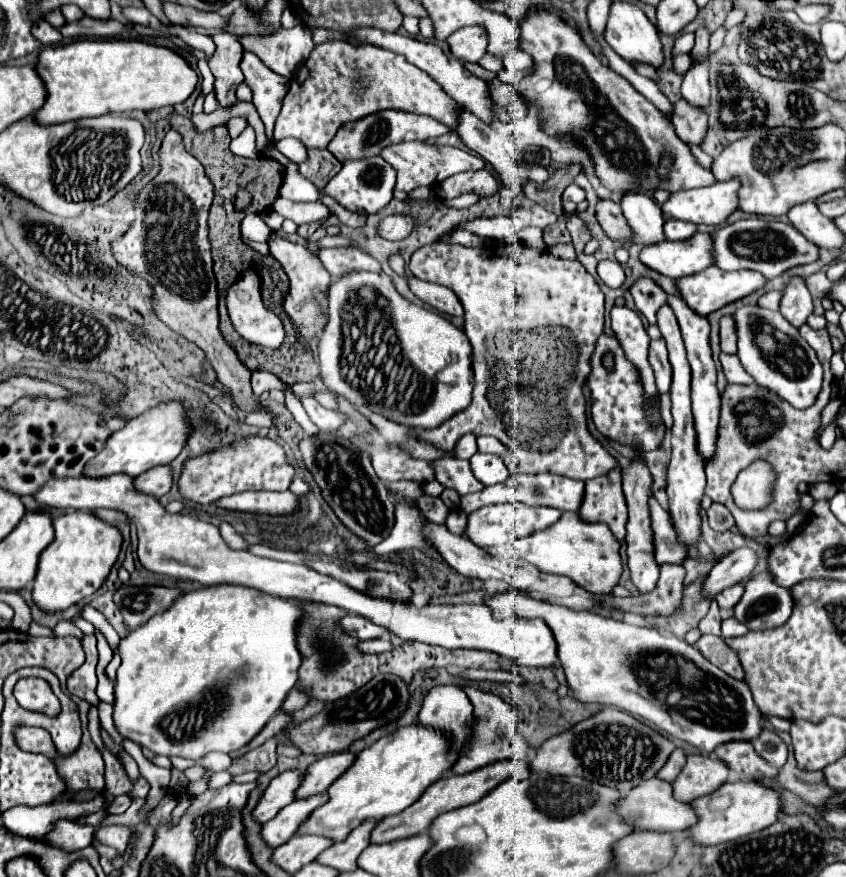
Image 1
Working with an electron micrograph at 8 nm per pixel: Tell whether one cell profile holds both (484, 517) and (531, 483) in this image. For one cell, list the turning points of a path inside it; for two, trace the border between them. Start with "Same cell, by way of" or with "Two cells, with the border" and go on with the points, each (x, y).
Two cells, with the border (468, 515), (485, 506), (517, 502), (522, 502), (529, 506), (556, 508), (562, 513)

